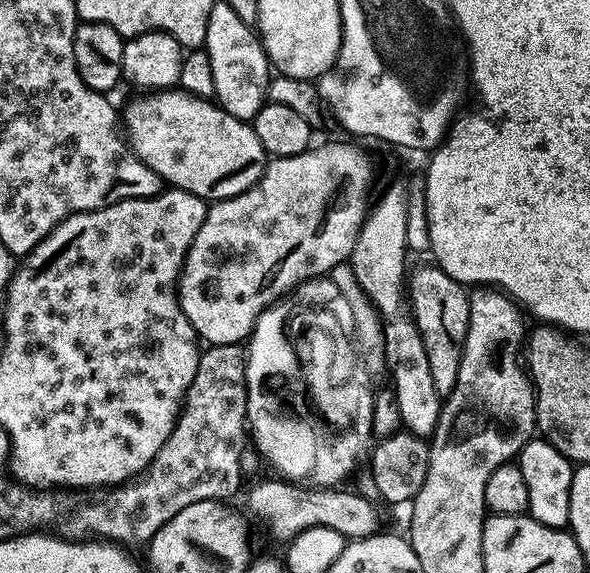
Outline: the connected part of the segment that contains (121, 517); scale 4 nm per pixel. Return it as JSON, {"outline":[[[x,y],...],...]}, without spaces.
{"outline":[[[207,345],[205,349],[198,355],[198,367],[196,368],[196,376],[192,376],[192,384],[186,393],[186,399],[182,401],[182,412],[178,416],[178,422],[172,428],[172,432],[168,436],[168,440],[164,440],[164,444],[160,448],[160,452],[156,452],[156,456],[152,460],[152,464],[143,474],[136,478],[131,478],[129,482],[123,482],[121,486],[113,488],[102,488],[97,491],[95,498],[90,498],[87,502],[82,502],[66,514],[66,523],[60,530],[61,537],[71,540],[90,540],[97,536],[99,539],[121,544],[126,548],[135,548],[134,546],[145,547],[152,536],[156,536],[156,532],[160,532],[160,528],[164,528],[164,524],[168,524],[168,520],[172,520],[172,516],[176,516],[176,512],[180,512],[184,508],[188,508],[188,504],[196,504],[200,500],[230,500],[230,497],[239,490],[243,485],[242,482],[242,445],[247,445],[248,427],[246,424],[246,351],[241,345],[236,346],[211,346]]]}

